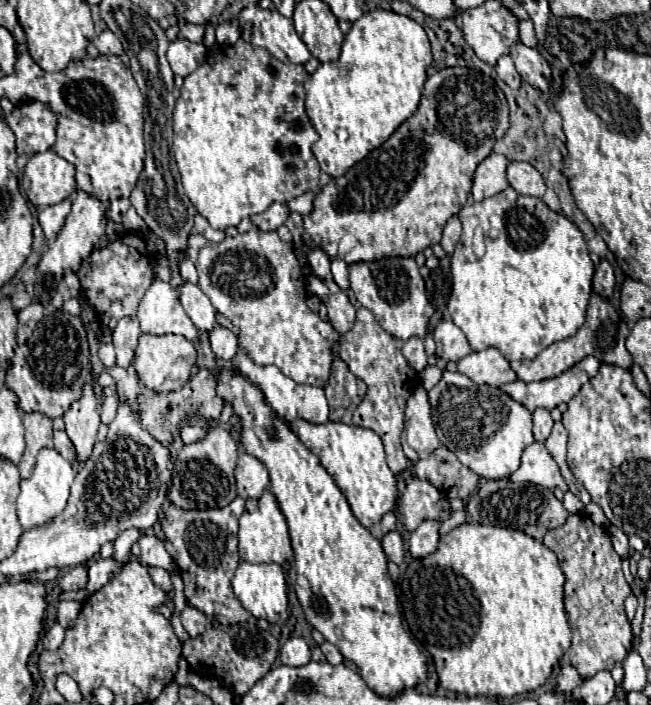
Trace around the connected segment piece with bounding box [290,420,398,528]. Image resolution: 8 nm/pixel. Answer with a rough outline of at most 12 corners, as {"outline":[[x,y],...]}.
{"outline":[[296,420],[362,526],[396,510],[380,436]]}

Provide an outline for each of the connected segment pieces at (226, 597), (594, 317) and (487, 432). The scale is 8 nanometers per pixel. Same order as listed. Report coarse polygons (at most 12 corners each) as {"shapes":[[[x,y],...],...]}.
{"shapes":[[[226,508],[162,514],[184,594],[220,624],[254,624],[232,594],[238,520]],[[594,292],[586,322],[534,360],[512,362],[522,382],[560,376],[596,354],[632,366],[630,330]],[[444,370],[428,392],[440,442],[486,480],[534,442],[530,410]]]}

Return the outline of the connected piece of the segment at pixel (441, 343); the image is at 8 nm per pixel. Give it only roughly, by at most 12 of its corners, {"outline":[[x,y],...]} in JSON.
{"outline":[[442,320],[434,330],[436,356],[458,362],[472,352],[464,332]]}

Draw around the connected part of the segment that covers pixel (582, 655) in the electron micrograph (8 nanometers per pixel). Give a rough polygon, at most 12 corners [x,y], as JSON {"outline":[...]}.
{"outline":[[570,514],[544,544],[566,576],[572,646],[582,678],[632,648],[610,534]]}

